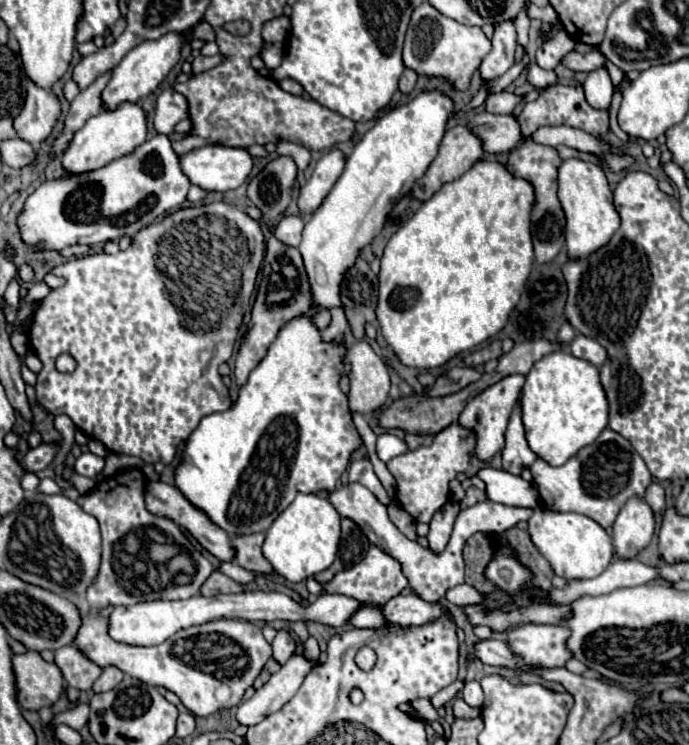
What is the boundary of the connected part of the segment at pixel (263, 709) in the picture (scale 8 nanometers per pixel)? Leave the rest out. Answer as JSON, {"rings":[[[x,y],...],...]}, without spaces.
{"rings":[[[302,654],[292,656],[276,674],[270,676],[270,680],[260,690],[256,690],[250,700],[244,700],[238,706],[238,724],[254,726],[266,716],[280,710],[296,694],[302,680],[306,678],[306,672],[310,672],[312,666],[314,662],[306,660]]]}

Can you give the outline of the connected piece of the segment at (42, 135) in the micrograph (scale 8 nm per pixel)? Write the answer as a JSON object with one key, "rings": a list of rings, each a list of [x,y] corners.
{"rings":[[[28,82],[26,90],[26,104],[18,114],[18,120],[14,120],[14,128],[22,140],[40,144],[50,138],[50,132],[62,114],[62,106],[52,90],[40,88],[34,82]]]}

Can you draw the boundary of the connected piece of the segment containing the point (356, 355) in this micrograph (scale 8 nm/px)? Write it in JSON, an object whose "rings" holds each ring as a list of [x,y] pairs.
{"rings":[[[368,342],[348,346],[342,362],[350,364],[348,406],[352,412],[370,414],[384,406],[390,392],[390,372]]]}

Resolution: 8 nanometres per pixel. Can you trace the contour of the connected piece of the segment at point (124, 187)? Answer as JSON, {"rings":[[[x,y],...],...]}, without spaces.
{"rings":[[[156,134],[138,146],[132,154],[112,160],[110,164],[82,172],[62,174],[44,180],[24,202],[16,224],[22,242],[30,250],[60,252],[72,244],[96,246],[122,236],[134,236],[160,216],[180,208],[186,200],[190,180],[178,168],[178,156],[172,150],[172,138]]]}

